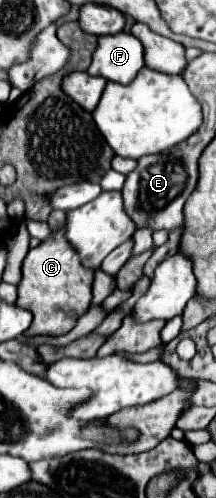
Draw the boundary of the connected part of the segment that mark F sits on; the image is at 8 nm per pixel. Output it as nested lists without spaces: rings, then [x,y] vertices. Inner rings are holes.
[[[127,32],[115,36],[99,36],[97,48],[91,56],[89,74],[103,76],[111,82],[129,84],[143,68],[143,46],[141,42]]]

